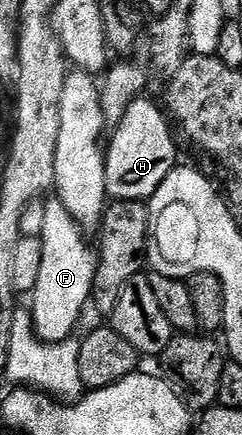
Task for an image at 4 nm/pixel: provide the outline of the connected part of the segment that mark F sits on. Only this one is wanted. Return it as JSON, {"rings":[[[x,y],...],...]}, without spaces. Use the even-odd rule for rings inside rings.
{"rings":[[[51,199],[42,209],[44,227],[42,246],[44,259],[40,263],[40,279],[32,294],[34,306],[28,309],[34,319],[34,332],[42,341],[65,341],[78,325],[82,308],[88,305],[94,292],[94,272],[98,266],[95,250],[86,246],[84,230],[64,207],[62,201]]]}

